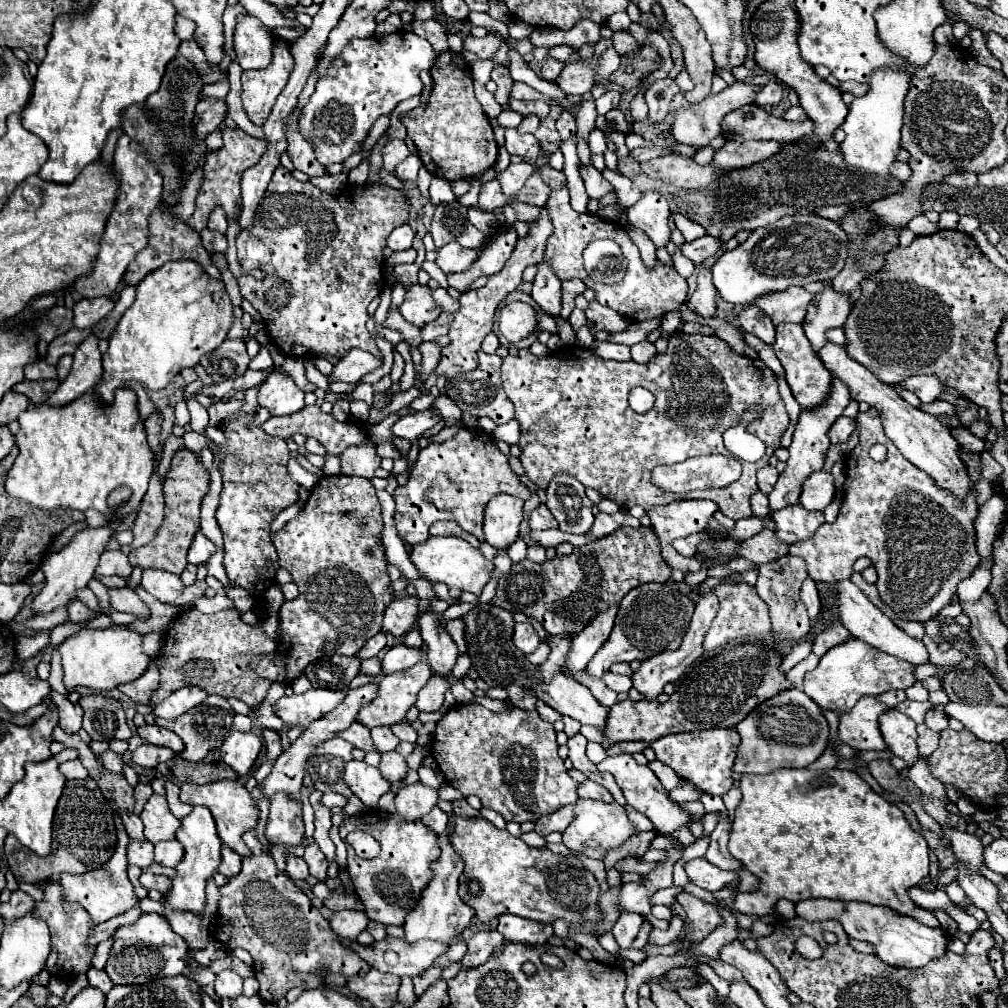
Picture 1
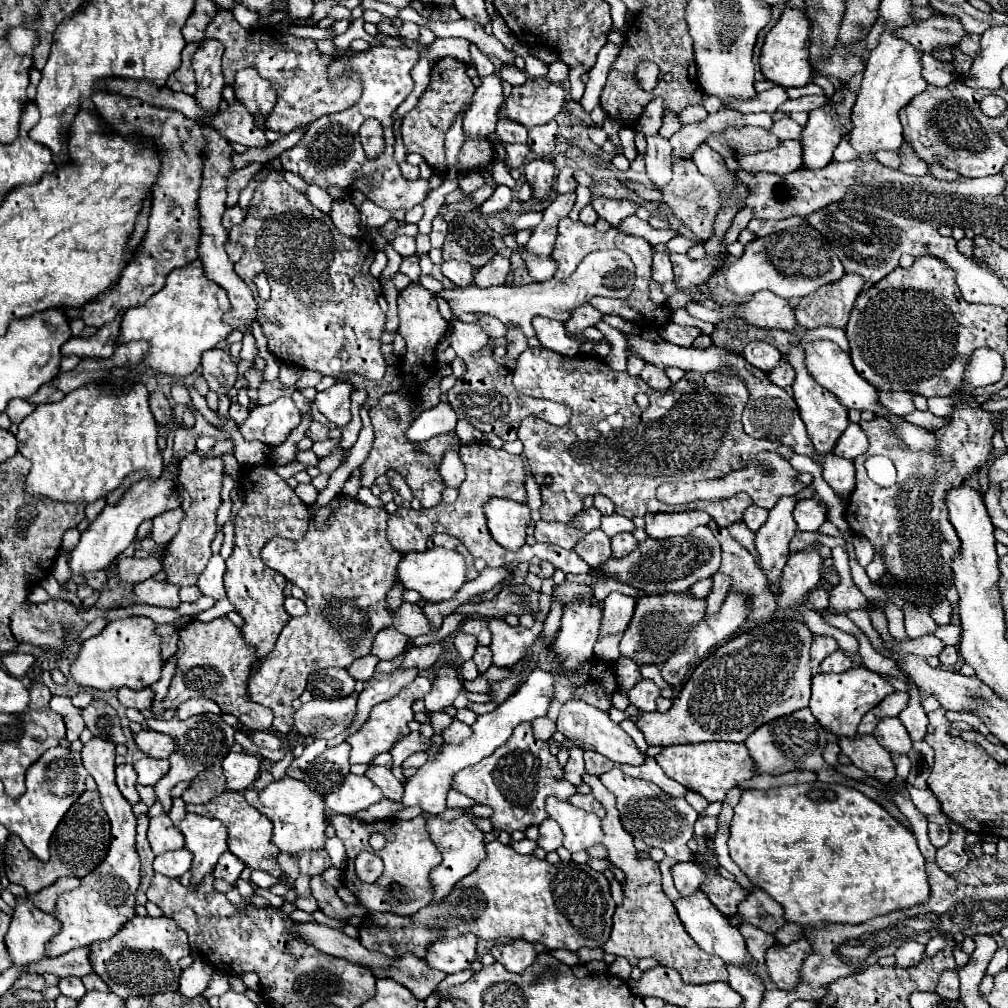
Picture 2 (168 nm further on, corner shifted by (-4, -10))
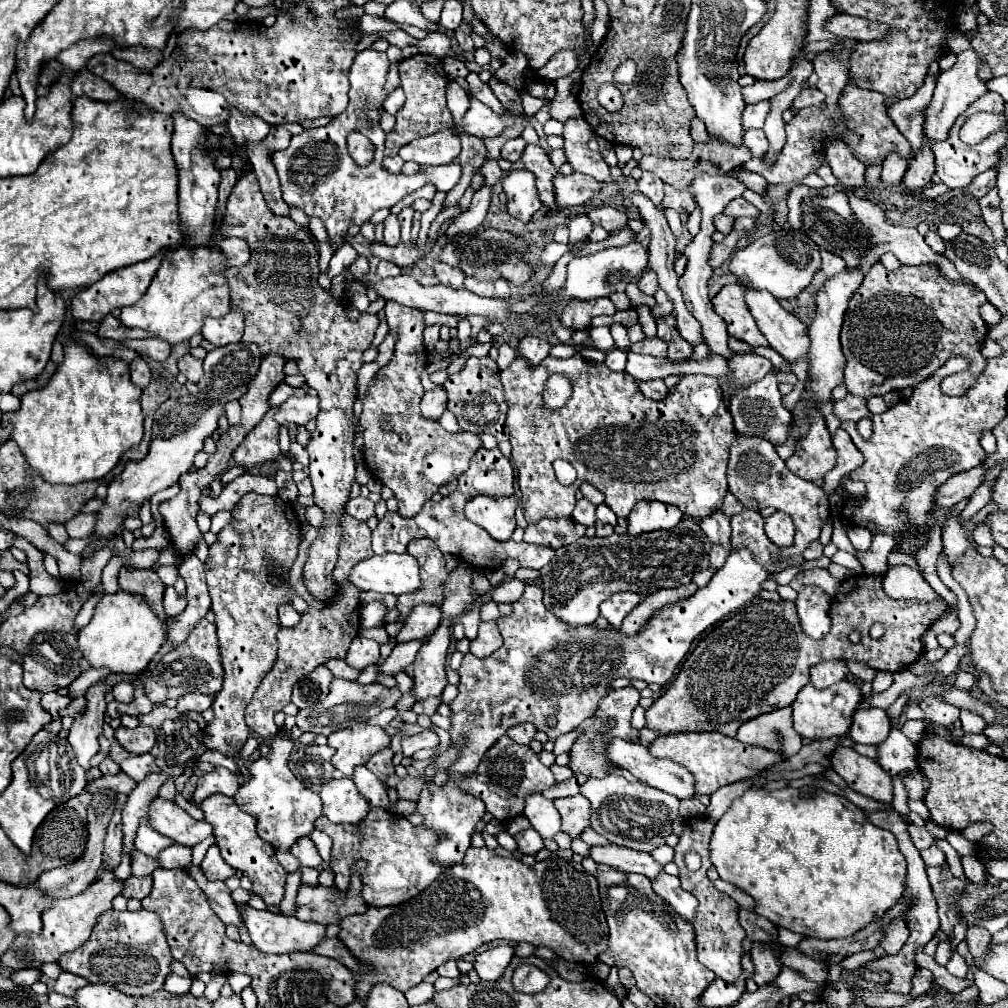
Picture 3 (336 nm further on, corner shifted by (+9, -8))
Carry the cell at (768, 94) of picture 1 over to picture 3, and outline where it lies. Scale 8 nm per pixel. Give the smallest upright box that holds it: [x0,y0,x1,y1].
[793,87,823,109]

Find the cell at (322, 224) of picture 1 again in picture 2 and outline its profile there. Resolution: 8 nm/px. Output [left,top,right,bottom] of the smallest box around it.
[230,171,388,379]

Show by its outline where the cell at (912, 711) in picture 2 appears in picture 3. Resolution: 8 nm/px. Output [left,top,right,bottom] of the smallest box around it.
[877,725,917,777]

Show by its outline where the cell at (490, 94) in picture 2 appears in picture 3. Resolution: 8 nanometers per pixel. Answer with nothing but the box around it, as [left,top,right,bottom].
[399,131,461,167]

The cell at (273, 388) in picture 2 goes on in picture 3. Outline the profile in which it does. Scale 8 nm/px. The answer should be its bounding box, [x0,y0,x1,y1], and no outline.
[271,383,305,407]

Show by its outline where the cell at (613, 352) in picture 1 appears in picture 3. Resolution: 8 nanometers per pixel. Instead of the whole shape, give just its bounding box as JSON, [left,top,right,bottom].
[605,349,627,371]

